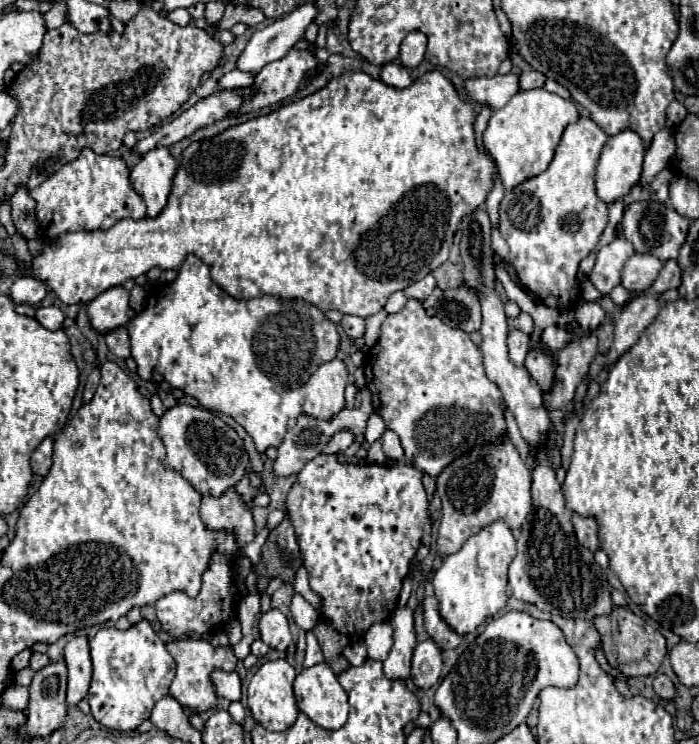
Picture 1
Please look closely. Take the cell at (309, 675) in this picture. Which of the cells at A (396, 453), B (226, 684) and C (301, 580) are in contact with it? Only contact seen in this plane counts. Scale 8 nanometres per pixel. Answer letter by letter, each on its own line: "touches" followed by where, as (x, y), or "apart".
A: apart
B: apart
C: apart

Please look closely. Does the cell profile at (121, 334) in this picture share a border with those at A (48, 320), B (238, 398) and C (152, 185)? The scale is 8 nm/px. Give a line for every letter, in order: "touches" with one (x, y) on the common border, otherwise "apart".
A: apart
B: touches (129, 340)
C: apart

